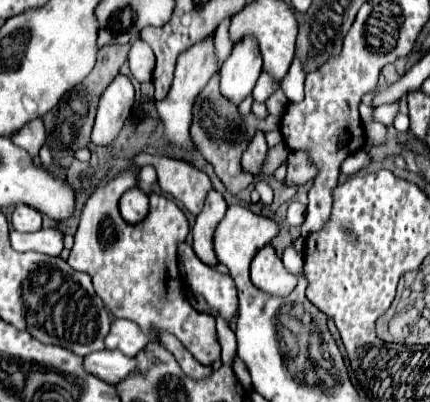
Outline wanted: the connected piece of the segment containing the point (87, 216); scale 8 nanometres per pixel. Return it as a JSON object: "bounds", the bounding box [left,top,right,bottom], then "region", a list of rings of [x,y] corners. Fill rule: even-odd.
{"bounds":[68,169,220,365],"region":[[[124,169],[104,185],[98,185],[82,207],[80,225],[74,235],[68,265],[74,271],[88,273],[96,295],[116,319],[130,319],[156,339],[154,327],[178,337],[178,341],[204,365],[220,359],[220,343],[216,339],[216,321],[200,315],[184,297],[180,275],[172,277],[168,265],[178,261],[176,245],[188,235],[188,221],[172,199],[162,193],[150,195],[150,213],[136,225],[124,223],[118,211],[118,199],[136,185],[136,173]]]}

